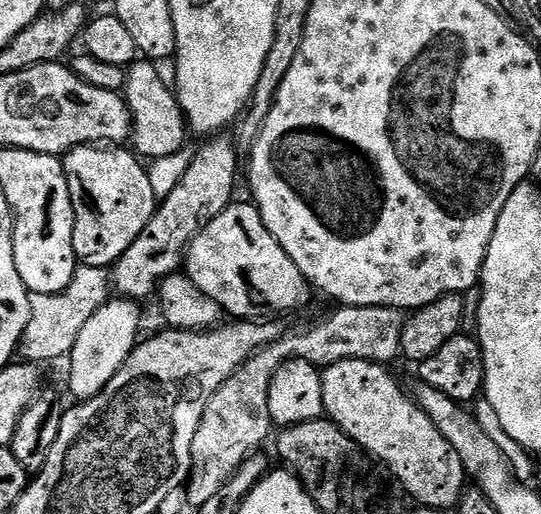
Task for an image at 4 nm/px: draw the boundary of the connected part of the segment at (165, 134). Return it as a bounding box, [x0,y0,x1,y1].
[122,61,190,161]

